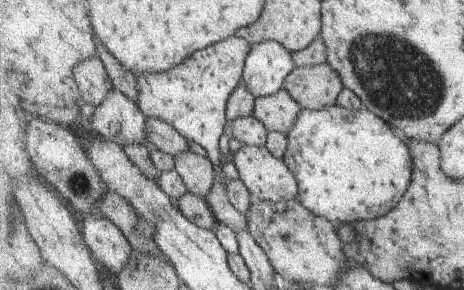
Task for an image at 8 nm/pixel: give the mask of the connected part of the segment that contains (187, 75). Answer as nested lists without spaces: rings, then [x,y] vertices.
[[[235,35],[188,57],[184,62],[162,72],[139,74],[138,106],[146,117],[161,118],[170,123],[189,141],[203,147],[214,163],[215,173],[227,187],[228,179],[220,171],[224,156],[219,151],[219,139],[228,133],[228,101],[243,82],[242,74],[252,44]]]

